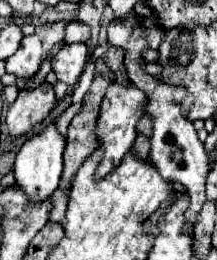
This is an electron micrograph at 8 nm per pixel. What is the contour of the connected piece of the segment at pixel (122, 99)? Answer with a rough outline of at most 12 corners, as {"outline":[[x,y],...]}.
{"outline":[[108,86],[98,130],[104,158],[96,178],[116,168],[136,138],[148,96]]}

